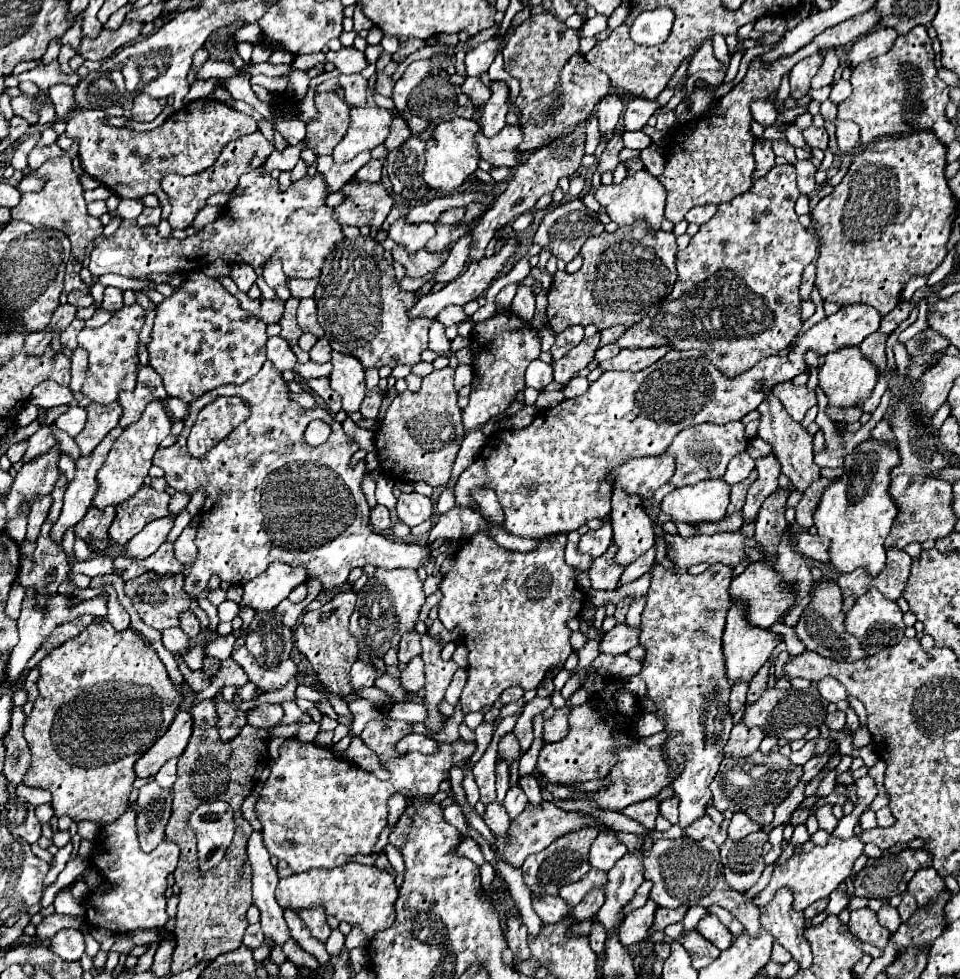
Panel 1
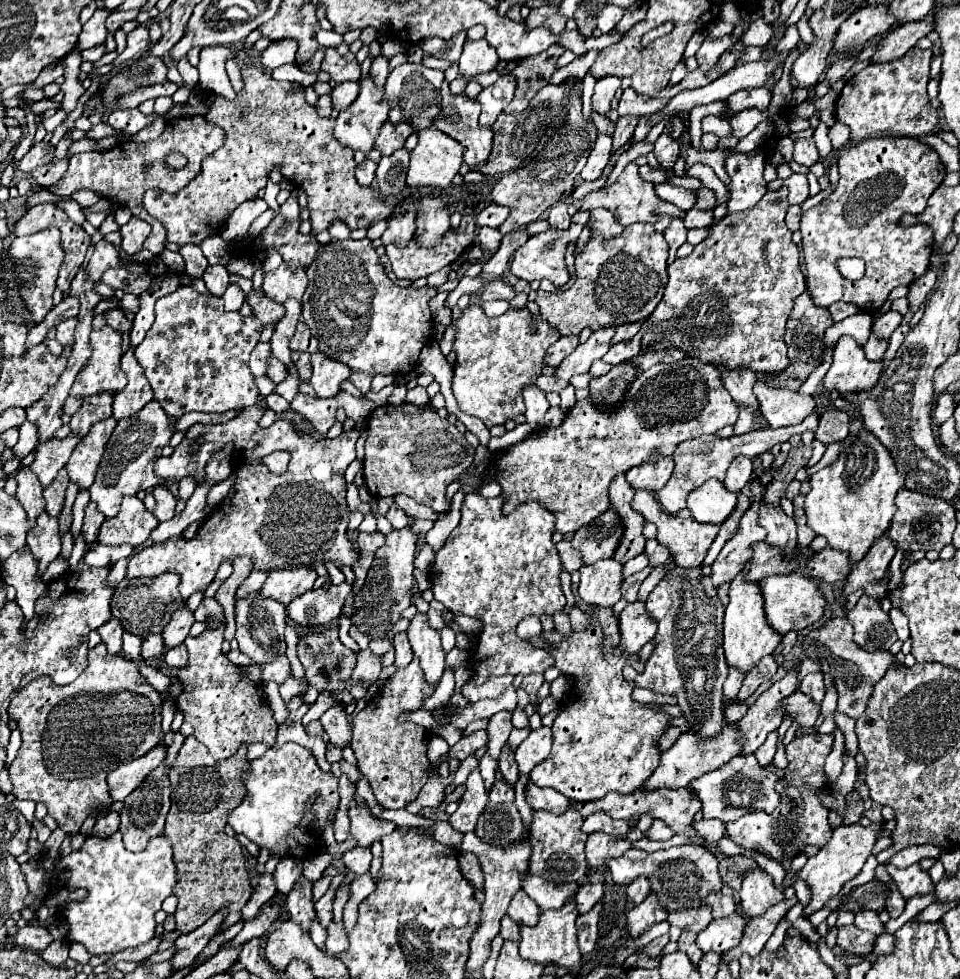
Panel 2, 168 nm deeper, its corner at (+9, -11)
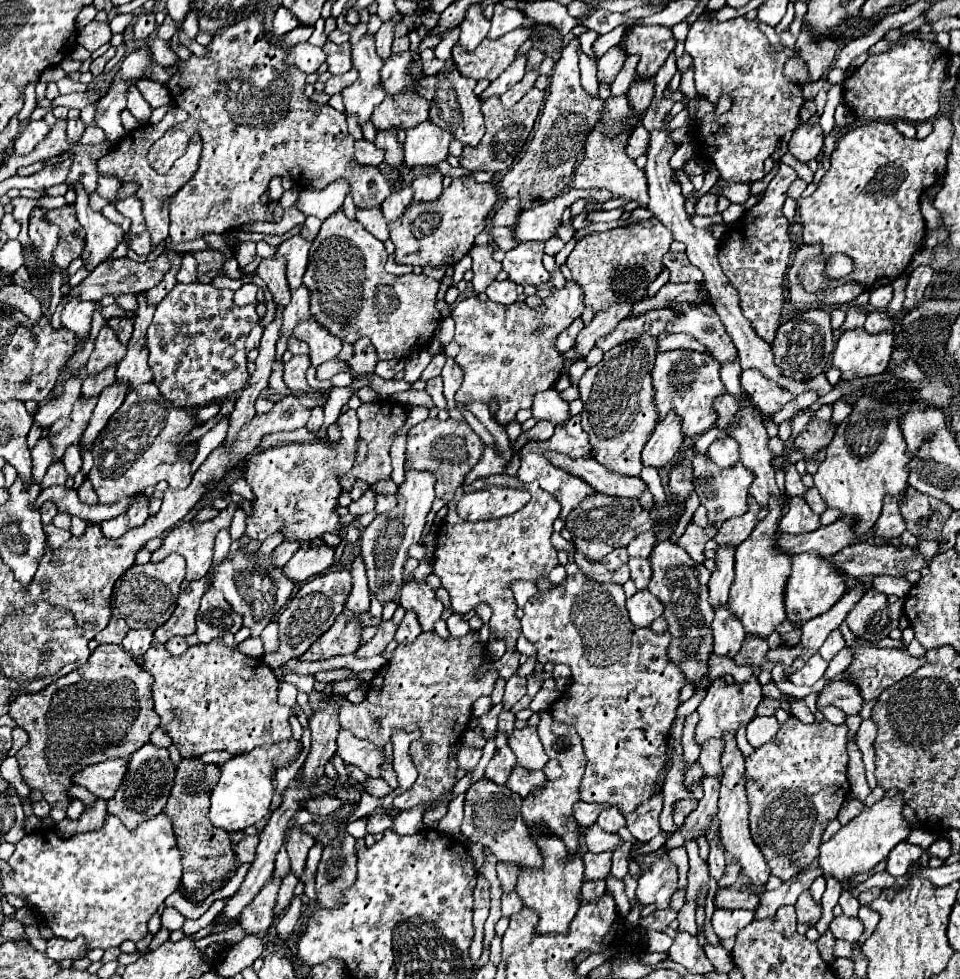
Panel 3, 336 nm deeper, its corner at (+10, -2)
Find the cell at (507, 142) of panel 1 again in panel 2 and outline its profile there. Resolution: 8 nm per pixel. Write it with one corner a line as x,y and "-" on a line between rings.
448,81
442,83
440,97
442,117
434,121
434,127
456,137
456,141
464,145
464,161
468,167
476,167
486,161
492,151
492,128
480,127
478,123
480,103
466,95
452,95

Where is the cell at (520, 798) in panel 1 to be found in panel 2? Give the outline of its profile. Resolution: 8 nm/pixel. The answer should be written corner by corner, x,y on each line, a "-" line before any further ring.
500,777
490,787
488,799
490,799
490,803
512,803
514,801
514,787
512,785
506,785
506,781
502,781
502,777

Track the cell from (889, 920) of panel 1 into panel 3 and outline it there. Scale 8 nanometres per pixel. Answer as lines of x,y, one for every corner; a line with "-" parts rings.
841,894
841,898
839,898
839,906
843,908
843,914
845,916
851,916
851,918
855,918
857,916
857,912
859,912
859,900
855,898
855,896
851,896
851,894

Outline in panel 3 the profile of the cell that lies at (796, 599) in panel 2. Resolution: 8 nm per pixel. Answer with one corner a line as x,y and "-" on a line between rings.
793,554
791,574
785,584
785,612
791,622
807,622
827,612
845,594
845,582
833,564
817,554

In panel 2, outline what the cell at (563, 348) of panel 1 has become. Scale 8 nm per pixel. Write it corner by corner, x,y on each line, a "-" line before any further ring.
576,335
560,337
560,339
558,339
554,345
550,345
550,349
546,351
544,363
550,365
550,367
558,367
576,347
578,347
578,337
576,337

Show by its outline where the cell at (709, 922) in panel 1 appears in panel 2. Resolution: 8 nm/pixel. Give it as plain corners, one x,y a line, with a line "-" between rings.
734,911
726,919
714,919
702,933
698,933
696,943
704,953
706,951
724,953
740,943
744,925
746,925
746,917
738,911

